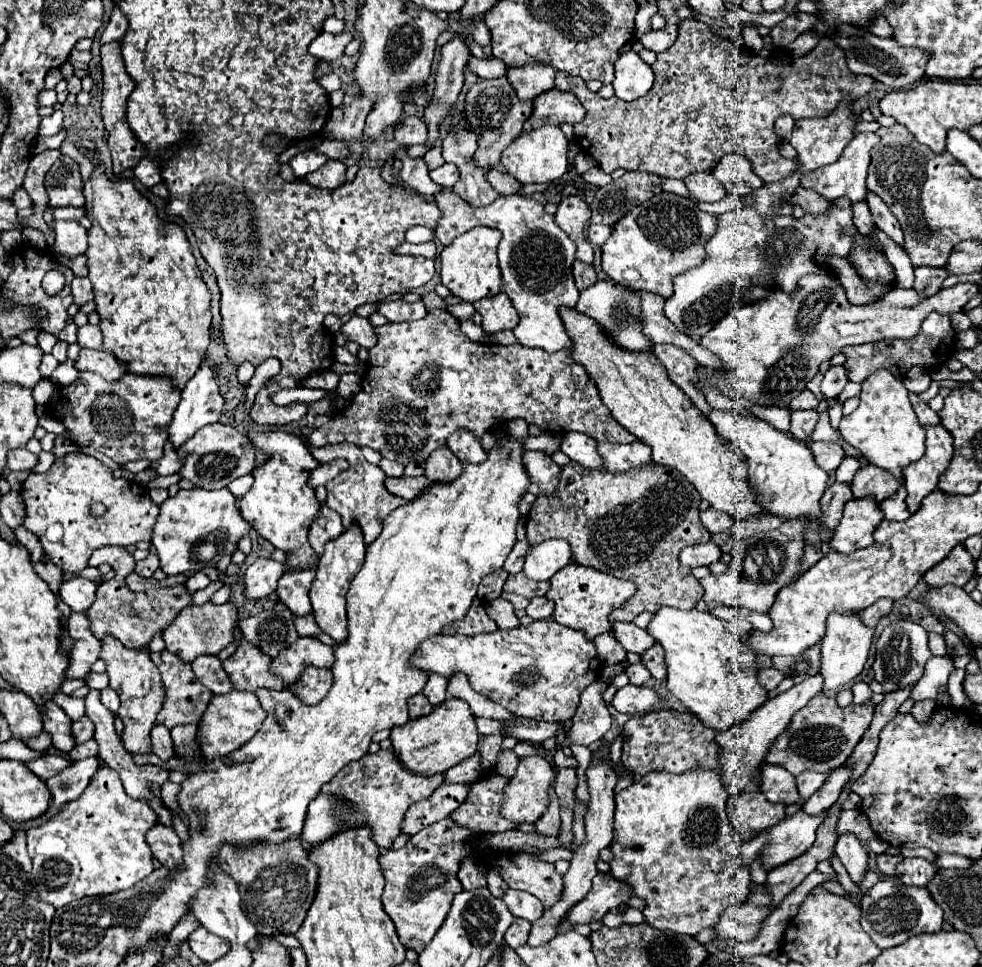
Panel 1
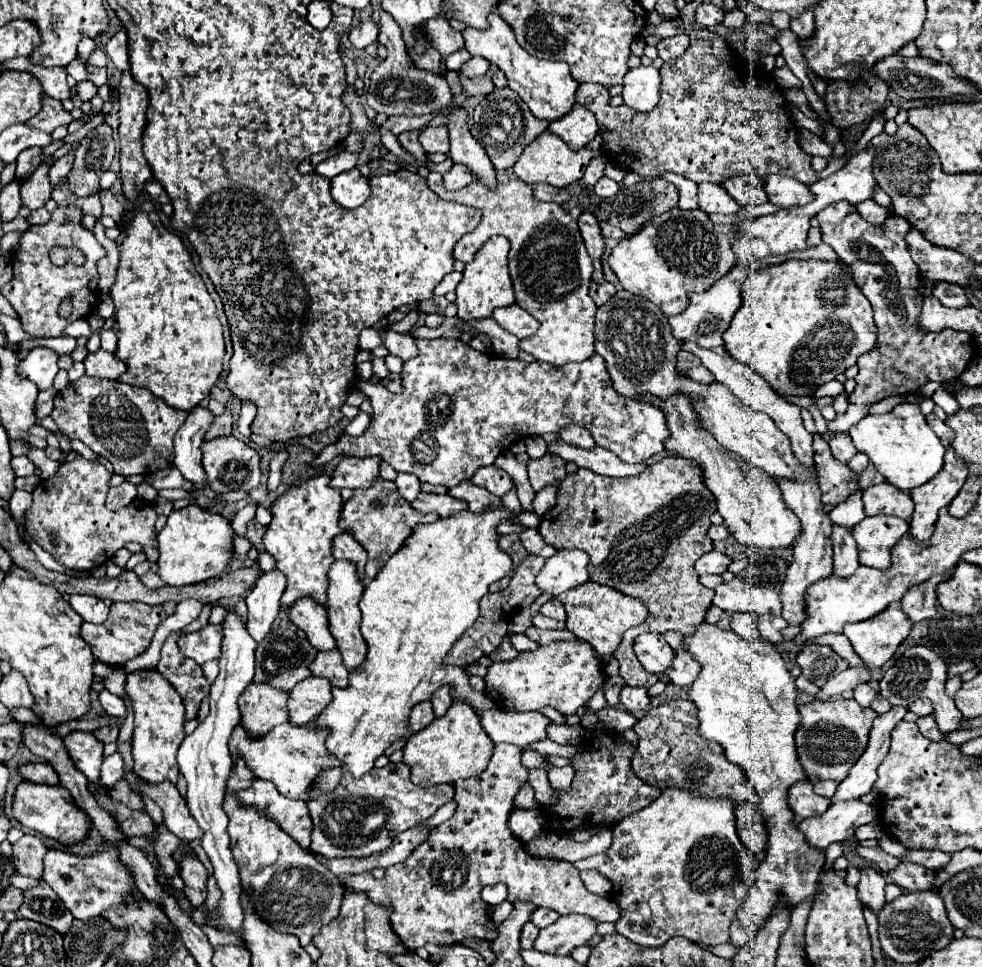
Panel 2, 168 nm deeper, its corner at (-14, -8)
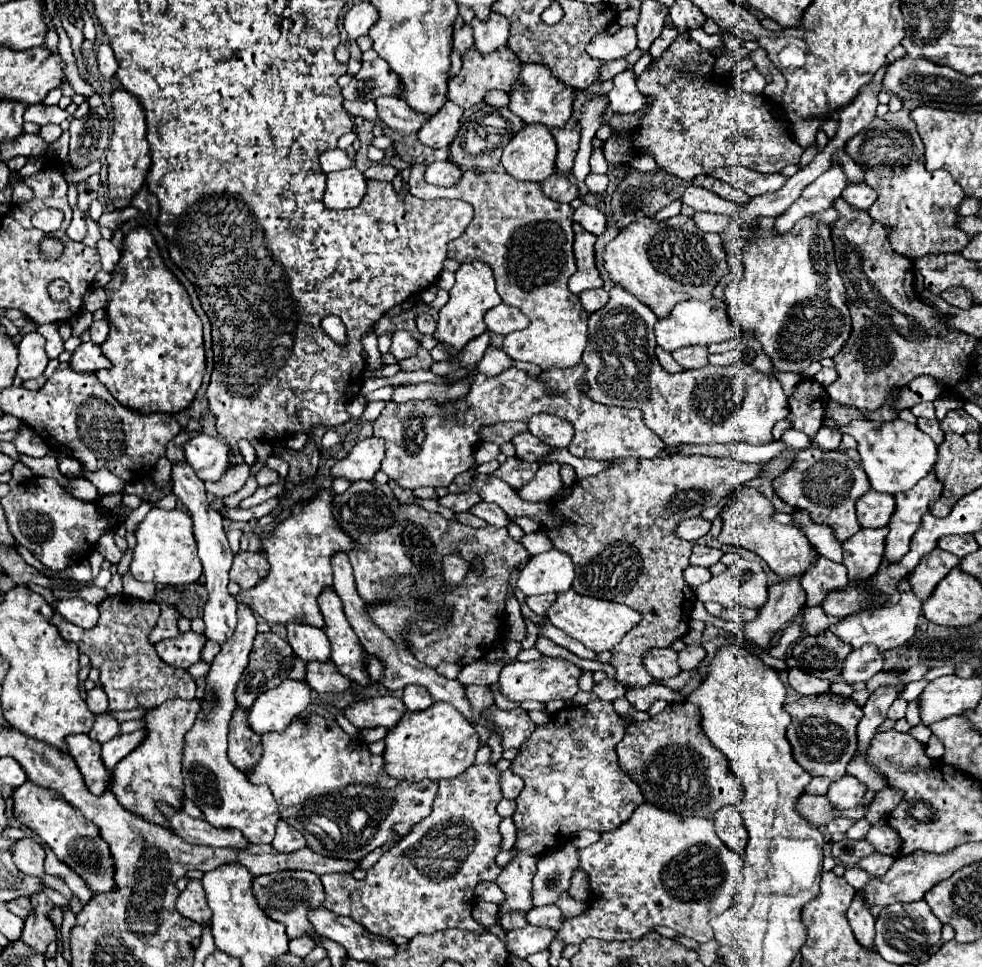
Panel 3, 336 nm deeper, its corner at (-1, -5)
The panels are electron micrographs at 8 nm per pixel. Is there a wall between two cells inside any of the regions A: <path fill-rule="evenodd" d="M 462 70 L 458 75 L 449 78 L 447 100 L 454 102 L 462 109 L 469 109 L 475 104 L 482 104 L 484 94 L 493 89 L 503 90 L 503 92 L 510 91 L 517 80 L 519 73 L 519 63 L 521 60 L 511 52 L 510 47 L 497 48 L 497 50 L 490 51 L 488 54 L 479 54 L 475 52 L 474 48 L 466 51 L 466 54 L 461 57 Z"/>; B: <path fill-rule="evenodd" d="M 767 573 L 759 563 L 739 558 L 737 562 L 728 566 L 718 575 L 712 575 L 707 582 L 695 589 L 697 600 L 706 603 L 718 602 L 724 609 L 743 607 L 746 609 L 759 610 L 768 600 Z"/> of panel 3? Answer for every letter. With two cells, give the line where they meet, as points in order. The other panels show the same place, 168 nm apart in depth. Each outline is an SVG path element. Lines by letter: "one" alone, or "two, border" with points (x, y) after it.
A: one
B: one

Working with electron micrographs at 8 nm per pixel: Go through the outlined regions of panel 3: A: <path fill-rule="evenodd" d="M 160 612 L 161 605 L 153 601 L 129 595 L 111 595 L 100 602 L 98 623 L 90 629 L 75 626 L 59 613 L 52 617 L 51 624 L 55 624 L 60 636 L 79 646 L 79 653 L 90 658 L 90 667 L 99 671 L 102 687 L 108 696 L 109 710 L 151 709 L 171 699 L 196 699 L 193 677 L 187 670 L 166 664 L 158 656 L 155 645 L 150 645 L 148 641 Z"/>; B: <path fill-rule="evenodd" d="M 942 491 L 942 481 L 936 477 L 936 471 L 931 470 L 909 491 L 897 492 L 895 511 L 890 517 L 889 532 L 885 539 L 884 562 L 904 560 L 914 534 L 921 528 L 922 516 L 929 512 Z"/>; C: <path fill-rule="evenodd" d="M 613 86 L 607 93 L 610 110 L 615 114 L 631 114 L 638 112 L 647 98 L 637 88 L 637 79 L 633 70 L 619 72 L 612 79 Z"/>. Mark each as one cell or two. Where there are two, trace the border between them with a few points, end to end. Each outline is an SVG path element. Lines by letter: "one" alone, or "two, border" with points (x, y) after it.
A: one
B: one
C: one

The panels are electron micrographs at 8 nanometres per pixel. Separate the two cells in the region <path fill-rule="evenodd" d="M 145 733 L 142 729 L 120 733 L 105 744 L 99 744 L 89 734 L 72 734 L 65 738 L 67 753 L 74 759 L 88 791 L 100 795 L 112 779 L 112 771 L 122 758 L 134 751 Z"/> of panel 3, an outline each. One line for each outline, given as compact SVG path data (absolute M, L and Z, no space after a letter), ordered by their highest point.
M141 729L127 734L120 733L112 740L101 744L101 758L107 772L112 773L114 765L134 751L135 746L142 742L144 736L145 733Z
M72 734L65 738L67 753L74 759L88 791L100 795L107 789L112 773L108 773L101 758L101 745L89 734Z

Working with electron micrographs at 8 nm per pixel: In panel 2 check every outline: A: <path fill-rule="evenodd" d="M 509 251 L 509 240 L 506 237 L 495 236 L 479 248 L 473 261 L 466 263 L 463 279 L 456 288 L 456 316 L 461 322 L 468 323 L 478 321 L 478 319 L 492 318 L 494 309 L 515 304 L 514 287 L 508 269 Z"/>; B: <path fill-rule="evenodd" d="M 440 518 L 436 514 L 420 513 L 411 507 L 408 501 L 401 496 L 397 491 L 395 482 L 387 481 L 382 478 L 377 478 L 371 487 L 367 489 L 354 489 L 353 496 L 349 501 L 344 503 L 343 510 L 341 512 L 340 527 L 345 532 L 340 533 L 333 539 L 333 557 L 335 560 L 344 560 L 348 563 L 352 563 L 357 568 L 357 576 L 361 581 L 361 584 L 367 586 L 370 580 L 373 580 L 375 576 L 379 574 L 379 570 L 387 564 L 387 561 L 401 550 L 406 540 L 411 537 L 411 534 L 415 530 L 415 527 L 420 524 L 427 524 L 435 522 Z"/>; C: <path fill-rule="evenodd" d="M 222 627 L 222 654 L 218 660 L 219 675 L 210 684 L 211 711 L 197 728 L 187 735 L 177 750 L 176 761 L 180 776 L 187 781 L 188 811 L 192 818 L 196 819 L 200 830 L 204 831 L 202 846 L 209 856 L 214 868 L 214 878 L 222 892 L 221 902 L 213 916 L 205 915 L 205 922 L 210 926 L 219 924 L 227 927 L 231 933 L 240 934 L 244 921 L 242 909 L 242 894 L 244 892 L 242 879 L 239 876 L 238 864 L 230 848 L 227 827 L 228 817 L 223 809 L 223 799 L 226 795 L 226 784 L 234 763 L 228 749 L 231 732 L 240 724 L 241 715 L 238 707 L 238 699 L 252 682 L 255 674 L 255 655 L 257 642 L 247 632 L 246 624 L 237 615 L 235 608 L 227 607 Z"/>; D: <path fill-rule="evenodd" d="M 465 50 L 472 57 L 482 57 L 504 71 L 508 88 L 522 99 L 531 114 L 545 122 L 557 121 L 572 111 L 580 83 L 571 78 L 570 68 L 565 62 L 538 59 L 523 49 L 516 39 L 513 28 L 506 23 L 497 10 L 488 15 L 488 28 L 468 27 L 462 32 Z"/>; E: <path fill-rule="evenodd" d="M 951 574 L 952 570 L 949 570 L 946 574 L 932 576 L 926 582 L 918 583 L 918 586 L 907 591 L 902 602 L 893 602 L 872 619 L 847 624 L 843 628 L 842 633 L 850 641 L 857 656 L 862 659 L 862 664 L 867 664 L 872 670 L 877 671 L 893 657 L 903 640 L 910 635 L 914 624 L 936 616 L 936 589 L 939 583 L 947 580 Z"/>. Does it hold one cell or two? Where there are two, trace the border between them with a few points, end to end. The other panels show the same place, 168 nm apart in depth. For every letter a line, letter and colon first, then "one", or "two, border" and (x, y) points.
A: one
B: two, border (345, 531), (366, 552), (367, 560), (364, 565), (364, 573), (370, 579)
C: one
D: one
E: two, border (902, 602), (901, 609), (913, 624)

